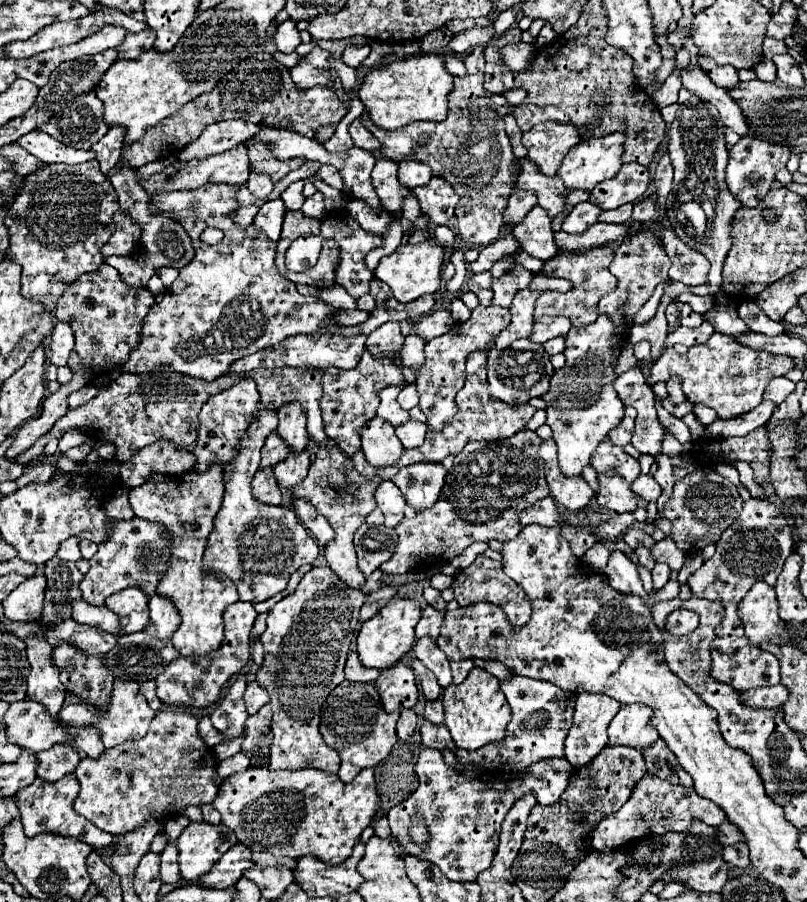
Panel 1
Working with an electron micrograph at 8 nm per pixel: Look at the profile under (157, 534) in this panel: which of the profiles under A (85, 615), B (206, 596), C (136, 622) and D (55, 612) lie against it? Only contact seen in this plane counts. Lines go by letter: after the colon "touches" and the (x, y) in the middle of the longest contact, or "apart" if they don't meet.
A: touches (91, 603)
B: touches (170, 545)
C: touches (125, 589)
D: touches (78, 586)

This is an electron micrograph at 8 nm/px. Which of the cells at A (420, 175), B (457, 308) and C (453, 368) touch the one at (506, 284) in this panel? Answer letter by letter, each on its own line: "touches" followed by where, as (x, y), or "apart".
A: apart
B: apart
C: touches (500, 305)

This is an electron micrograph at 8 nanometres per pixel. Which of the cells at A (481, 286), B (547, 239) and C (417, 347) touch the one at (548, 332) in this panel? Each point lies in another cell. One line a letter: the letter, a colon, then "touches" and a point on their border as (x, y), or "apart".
A: apart
B: apart
C: apart

